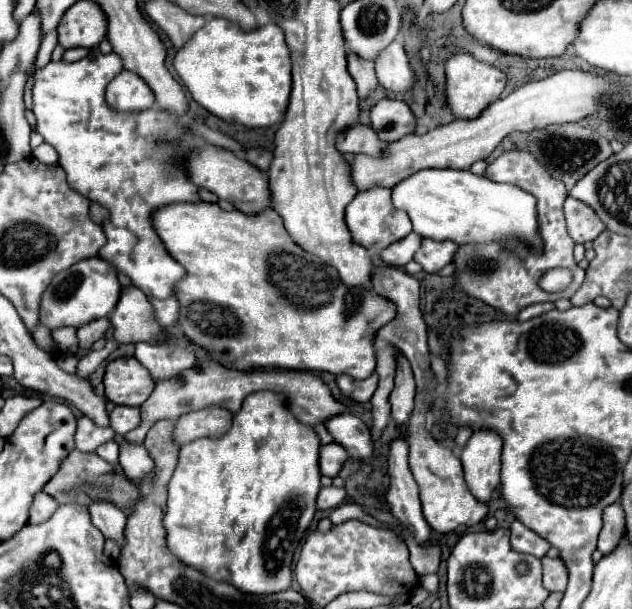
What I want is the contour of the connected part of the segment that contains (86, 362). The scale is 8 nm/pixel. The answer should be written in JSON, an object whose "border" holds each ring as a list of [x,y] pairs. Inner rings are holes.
{"border":[[[108,332],[105,347],[99,353],[93,351],[82,358],[78,363],[76,373],[82,378],[87,378],[103,363],[103,360],[106,360],[110,354],[117,349],[117,347],[117,343],[114,338],[110,336],[110,332]]]}

